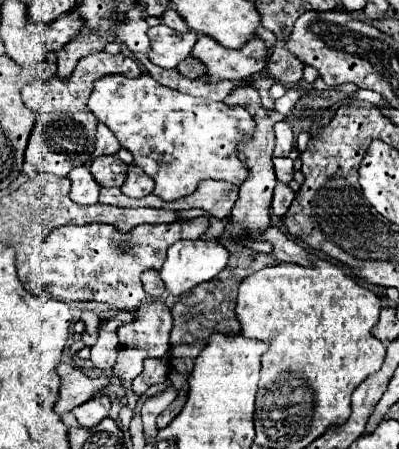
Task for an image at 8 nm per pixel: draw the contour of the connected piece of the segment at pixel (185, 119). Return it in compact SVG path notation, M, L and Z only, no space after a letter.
M105 75L93 83L87 105L133 155L133 163L155 181L153 193L163 201L193 193L205 179L241 185L247 177L245 161L237 157L237 145L253 137L253 117L241 105L191 97L159 85L151 75L137 79Z

